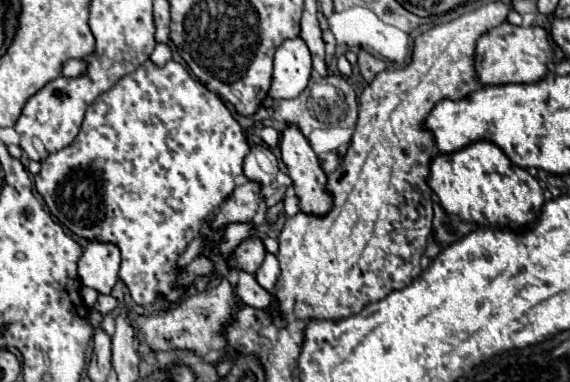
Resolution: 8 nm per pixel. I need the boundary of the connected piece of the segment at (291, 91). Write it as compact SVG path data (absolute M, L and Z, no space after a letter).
M296 37L296 39L284 41L274 55L274 75L272 75L270 97L276 101L294 99L306 89L310 71L312 71L312 61L304 39Z

